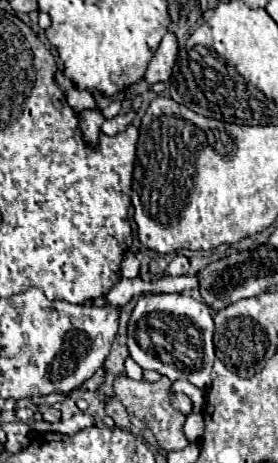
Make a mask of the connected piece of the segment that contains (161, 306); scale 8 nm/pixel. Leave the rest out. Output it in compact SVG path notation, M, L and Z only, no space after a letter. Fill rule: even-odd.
M173 293L173 295L143 295L129 319L127 331L129 355L141 369L153 369L171 381L189 381L199 389L209 389L211 367L215 363L213 345L213 319L205 303ZM163 317L173 317L173 323L165 323Z

